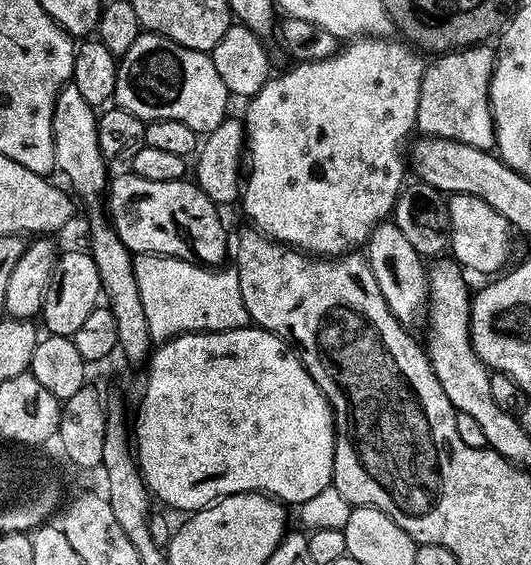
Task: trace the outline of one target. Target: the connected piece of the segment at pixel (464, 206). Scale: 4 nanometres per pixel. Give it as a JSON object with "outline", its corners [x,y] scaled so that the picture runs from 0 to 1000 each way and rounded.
{"outline":[[[883,343],[849,345],[840,358],[840,400],[851,405],[844,414],[851,427],[849,455],[876,480],[891,478],[896,485],[934,488],[959,469],[957,448],[964,442],[966,409],[957,391],[938,375],[930,375],[930,368],[915,361],[915,354],[900,354],[900,347]]]}

